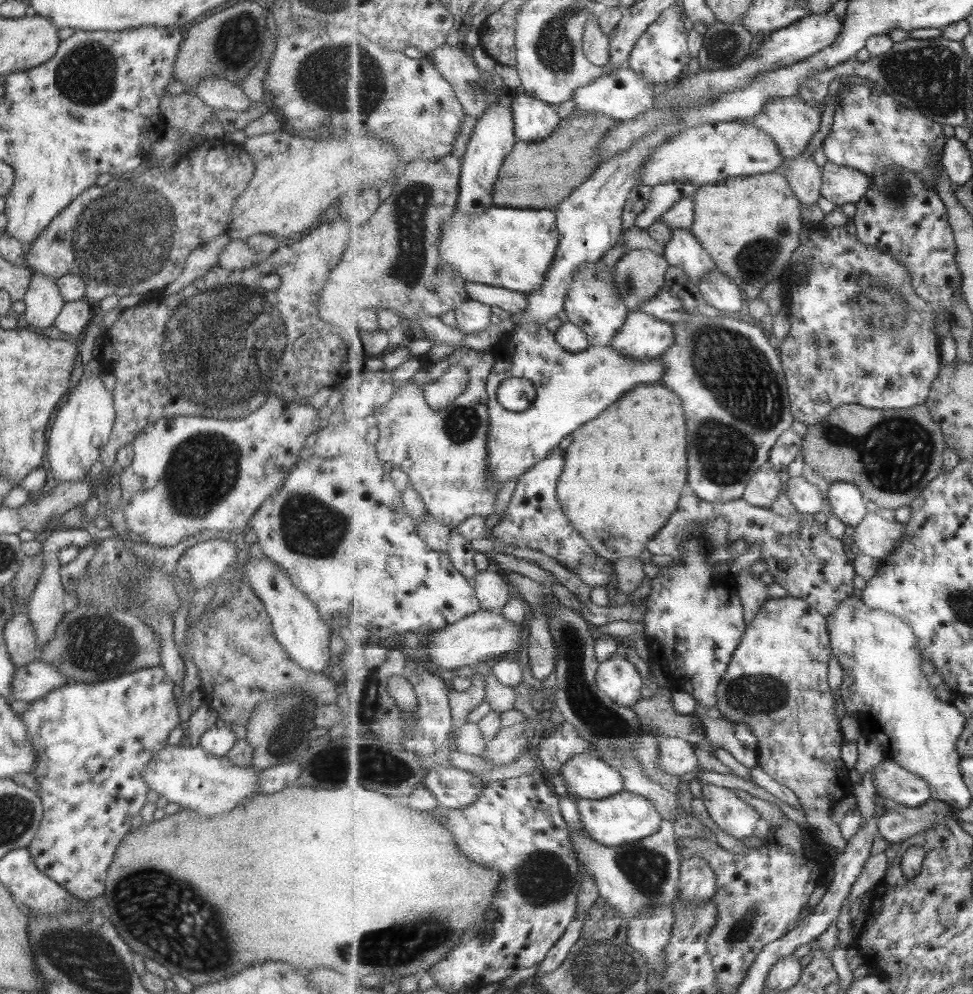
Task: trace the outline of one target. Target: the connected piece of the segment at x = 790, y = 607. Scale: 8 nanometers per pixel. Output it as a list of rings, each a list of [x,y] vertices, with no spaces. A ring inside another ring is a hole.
[[[788,594],[785,597],[775,599],[770,598],[763,605],[759,614],[757,614],[755,621],[751,623],[751,627],[747,628],[739,648],[733,655],[728,668],[728,673],[724,676],[724,679],[717,689],[718,703],[716,706],[721,714],[731,723],[735,725],[737,723],[747,723],[751,726],[755,736],[757,736],[760,742],[757,748],[757,765],[760,766],[769,777],[772,777],[779,784],[785,785],[796,795],[796,798],[799,800],[799,804],[801,804],[802,810],[804,811],[804,816],[806,816],[806,822],[808,823],[809,828],[817,831],[817,836],[821,839],[822,843],[834,847],[837,850],[838,855],[840,855],[845,852],[848,840],[842,835],[841,827],[835,825],[829,816],[831,809],[842,798],[853,795],[853,783],[849,780],[850,770],[847,769],[845,762],[843,762],[843,758],[841,758],[841,748],[843,748],[843,744],[845,744],[846,740],[841,731],[841,724],[839,724],[836,695],[828,681],[830,660],[833,657],[832,637],[831,634],[829,634],[828,626],[828,618],[825,618],[823,614],[820,614],[820,611],[818,611],[816,607],[813,607],[811,603],[803,598],[795,598]]]

